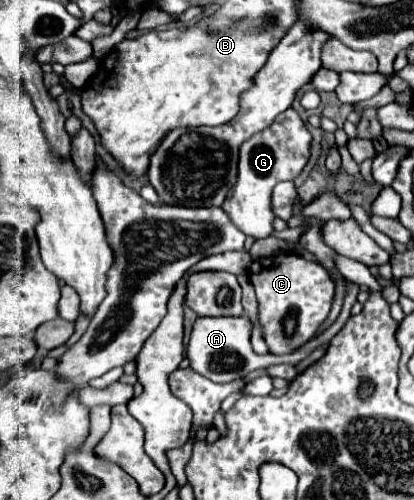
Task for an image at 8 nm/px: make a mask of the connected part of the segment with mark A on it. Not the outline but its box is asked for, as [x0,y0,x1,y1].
[186,282,359,382]

